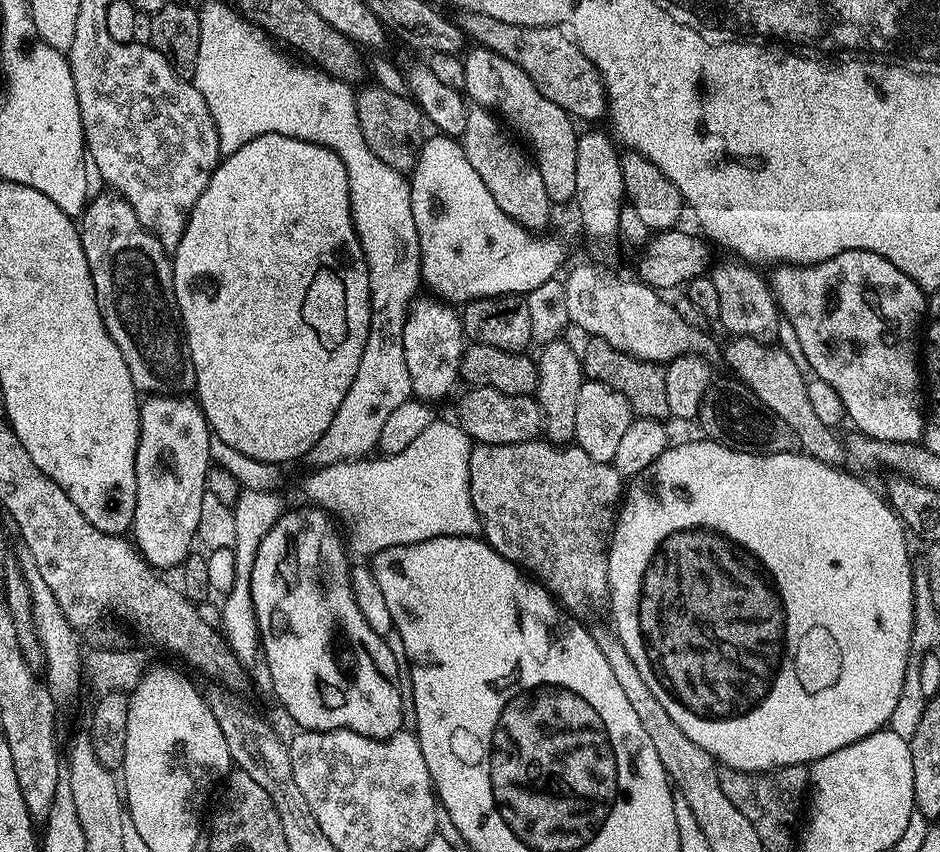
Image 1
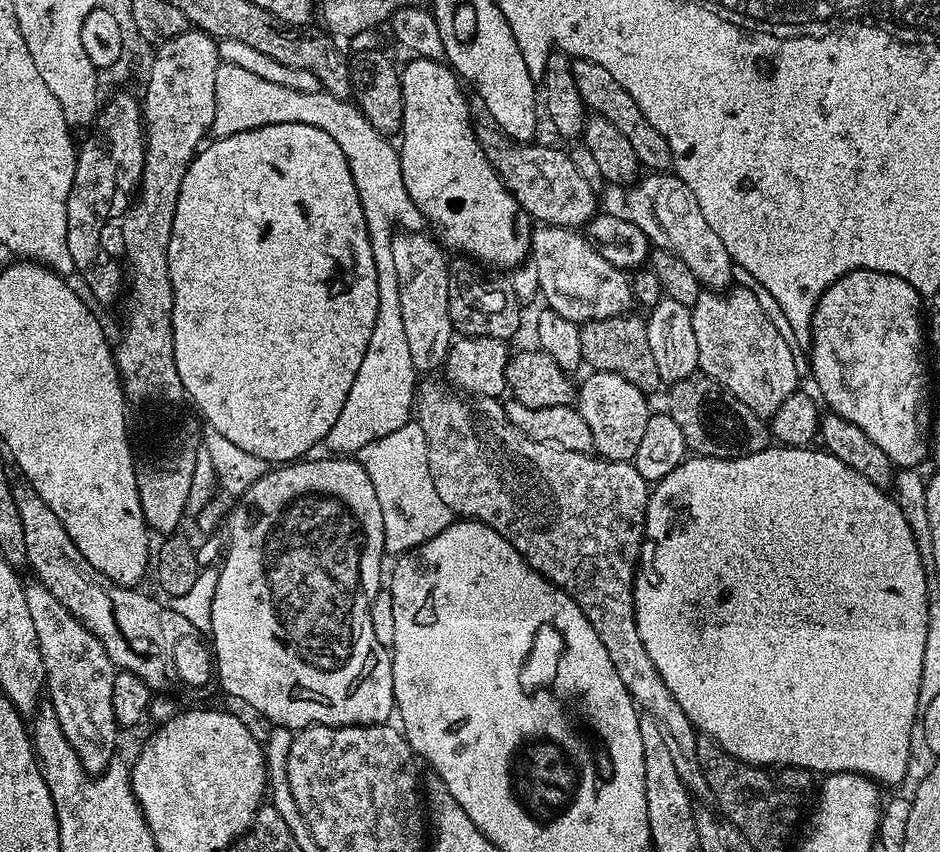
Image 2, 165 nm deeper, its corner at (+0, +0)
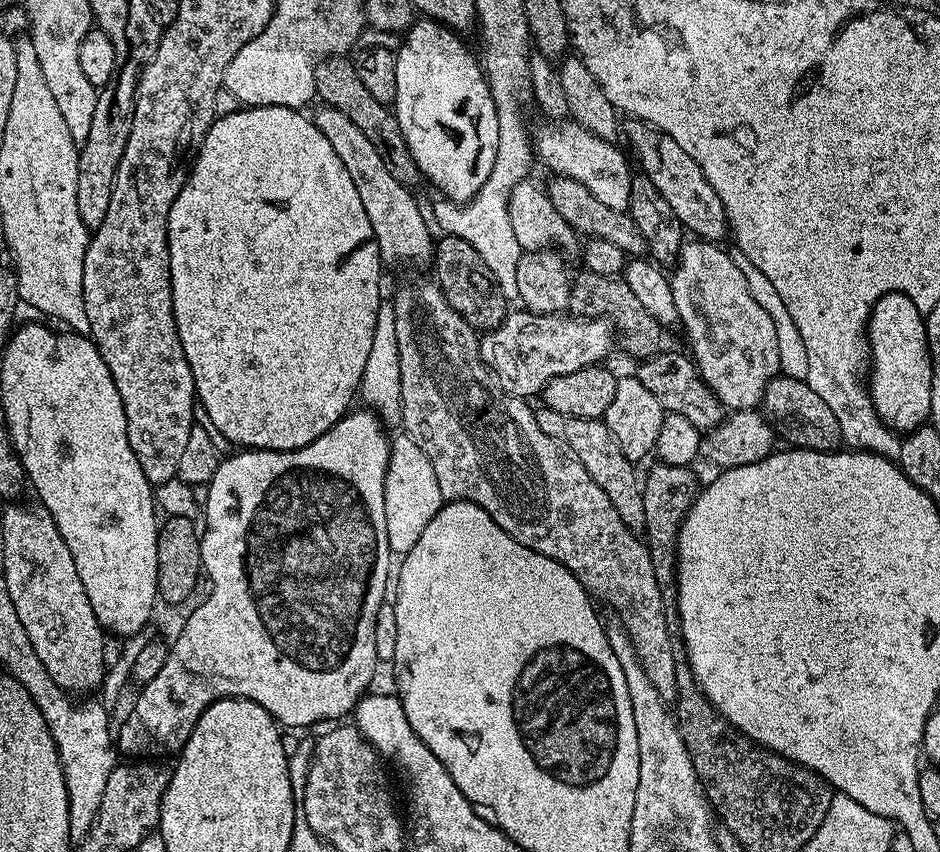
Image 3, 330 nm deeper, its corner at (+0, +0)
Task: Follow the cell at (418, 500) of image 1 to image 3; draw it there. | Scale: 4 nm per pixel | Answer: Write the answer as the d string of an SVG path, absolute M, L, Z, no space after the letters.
M407 434L391 441L392 453L388 459L388 469L384 475L384 501L386 502L386 538L392 543L393 548L406 548L410 551L414 542L422 538L422 530L430 526L430 518L438 514L438 510L445 503L442 490L438 490L438 478L434 478L434 466L430 466L430 458L422 454L422 446L414 442L414 438Z

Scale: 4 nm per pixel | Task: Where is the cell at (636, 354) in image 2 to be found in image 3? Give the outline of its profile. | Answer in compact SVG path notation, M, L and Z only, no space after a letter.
M587 270L580 272L571 281L567 311L577 318L600 317L608 320L618 333L619 343L621 345L624 343L625 350L630 355L636 356L637 361L649 360L651 356L657 355L662 348L660 345L662 326L654 317L646 314L646 306L638 302L638 294L630 290L627 281L619 275L600 275Z

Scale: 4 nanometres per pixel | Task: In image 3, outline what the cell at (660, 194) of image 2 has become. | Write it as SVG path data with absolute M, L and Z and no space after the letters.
M571 118L559 122L544 122L540 133L537 131L534 136L534 152L539 163L541 160L546 167L553 168L556 176L574 178L574 182L586 186L586 190L590 190L590 194L594 194L598 202L610 206L610 210L628 212L634 172L633 169L628 169L629 157L624 157L616 146L611 140L598 138Z

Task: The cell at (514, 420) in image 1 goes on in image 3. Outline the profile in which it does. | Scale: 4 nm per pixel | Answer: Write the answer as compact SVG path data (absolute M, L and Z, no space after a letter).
M543 406L535 409L536 421L542 434L554 438L564 445L573 456L586 466L590 478L606 490L606 498L614 502L614 510L618 510L618 518L629 530L634 533L643 533L646 522L646 510L642 510L642 476L637 465L628 460L623 453L622 446L615 440L614 434L607 428L603 419L587 420L586 418L574 418L570 414L558 414L558 410L550 410Z

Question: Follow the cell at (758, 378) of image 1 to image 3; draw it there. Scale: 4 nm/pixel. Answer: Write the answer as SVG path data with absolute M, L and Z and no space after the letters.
M699 238L685 241L673 271L670 279L674 304L694 352L692 358L700 376L725 409L732 412L757 409L763 403L766 386L780 372L778 341L772 318L754 300L746 278L732 262L729 251L720 249L711 241Z

